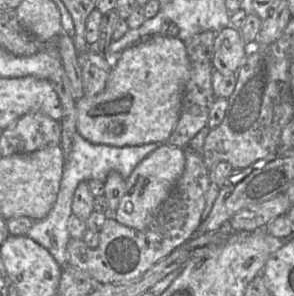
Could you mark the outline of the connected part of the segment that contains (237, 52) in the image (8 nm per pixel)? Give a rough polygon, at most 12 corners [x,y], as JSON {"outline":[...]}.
{"outline":[[240,29],[216,35],[211,65],[231,75],[249,51]]}

